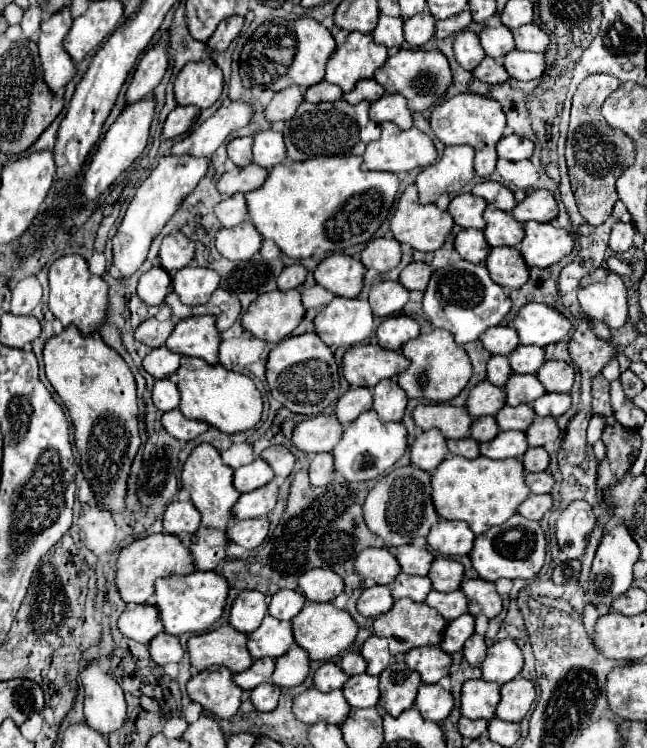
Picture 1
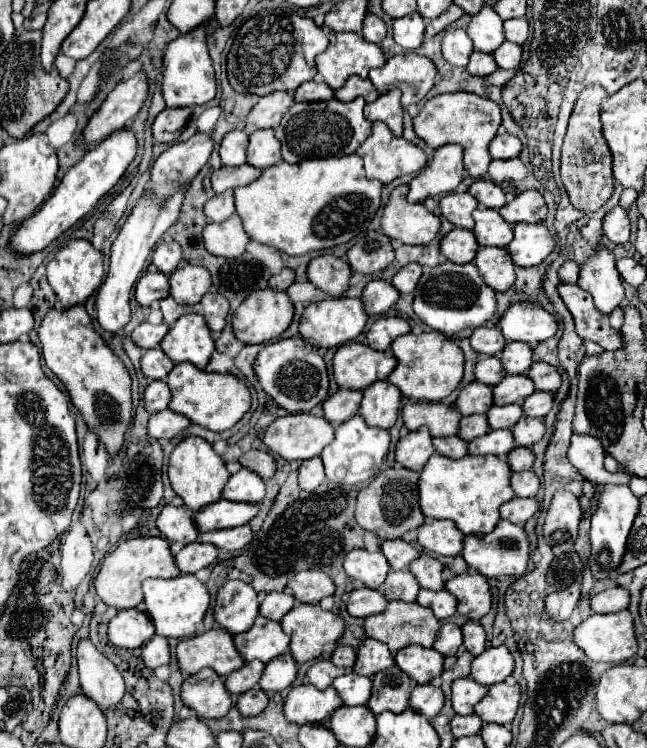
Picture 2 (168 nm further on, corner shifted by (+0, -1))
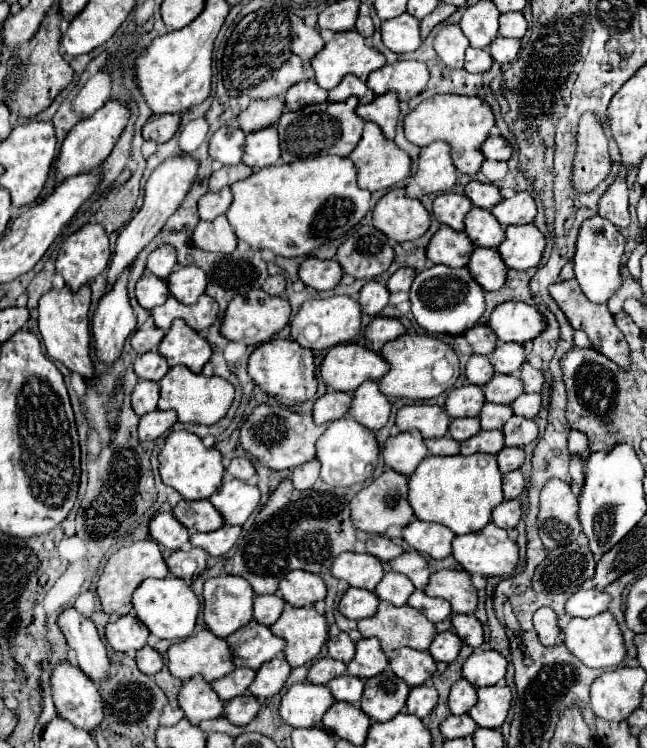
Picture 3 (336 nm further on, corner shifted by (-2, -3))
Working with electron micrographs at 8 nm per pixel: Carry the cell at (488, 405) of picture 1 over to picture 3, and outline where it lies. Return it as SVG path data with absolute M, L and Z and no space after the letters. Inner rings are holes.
M472 384L454 388L446 398L446 412L452 418L478 416L482 406L484 406L484 392L480 386L472 386Z

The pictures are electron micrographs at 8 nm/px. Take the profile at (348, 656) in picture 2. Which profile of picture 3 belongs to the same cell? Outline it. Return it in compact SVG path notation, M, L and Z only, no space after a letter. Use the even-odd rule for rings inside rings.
M340 632L338 636L332 636L328 640L328 654L336 660L342 660L348 664L348 660L354 656L354 642L346 632Z

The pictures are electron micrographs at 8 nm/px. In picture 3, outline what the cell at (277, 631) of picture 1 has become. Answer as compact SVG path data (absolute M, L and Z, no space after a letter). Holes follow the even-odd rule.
M254 620L240 628L238 632L230 634L226 642L230 646L236 668L246 666L258 670L264 662L282 656L284 650L284 640L274 636L268 626L258 624Z

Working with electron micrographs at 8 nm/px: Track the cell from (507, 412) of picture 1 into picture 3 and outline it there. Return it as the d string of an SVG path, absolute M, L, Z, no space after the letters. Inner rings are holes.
M484 404L478 420L482 424L482 430L496 430L496 428L502 428L508 418L512 418L514 412L510 406L504 406L504 404Z

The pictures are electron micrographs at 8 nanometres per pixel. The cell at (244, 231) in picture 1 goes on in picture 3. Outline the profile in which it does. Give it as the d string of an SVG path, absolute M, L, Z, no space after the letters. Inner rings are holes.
M218 216L212 222L198 222L192 240L196 240L196 246L208 252L222 252L222 254L230 254L236 250L236 234L230 228L226 216Z

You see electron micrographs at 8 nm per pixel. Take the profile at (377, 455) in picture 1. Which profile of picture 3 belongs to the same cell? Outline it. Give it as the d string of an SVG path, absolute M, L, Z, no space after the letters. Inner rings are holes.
M350 416L334 420L328 424L326 432L316 442L316 458L320 460L320 478L330 486L352 486L364 482L372 476L378 464L378 442L374 432L356 424Z

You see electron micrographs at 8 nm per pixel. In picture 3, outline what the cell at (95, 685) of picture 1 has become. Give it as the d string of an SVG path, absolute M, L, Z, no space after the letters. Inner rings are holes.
M66 606L58 616L58 628L62 630L68 646L76 650L78 666L86 676L90 676L94 682L110 676L106 646L90 618L82 616L74 606Z

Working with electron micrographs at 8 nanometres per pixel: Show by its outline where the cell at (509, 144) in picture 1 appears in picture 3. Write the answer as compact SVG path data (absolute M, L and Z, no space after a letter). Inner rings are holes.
M488 136L482 144L482 154L488 160L508 160L512 154L512 146L502 136Z

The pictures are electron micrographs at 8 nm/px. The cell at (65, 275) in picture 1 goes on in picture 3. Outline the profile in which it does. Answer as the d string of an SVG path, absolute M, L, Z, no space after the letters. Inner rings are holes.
M88 222L70 234L56 258L56 270L72 290L96 278L110 260L108 234L98 222Z

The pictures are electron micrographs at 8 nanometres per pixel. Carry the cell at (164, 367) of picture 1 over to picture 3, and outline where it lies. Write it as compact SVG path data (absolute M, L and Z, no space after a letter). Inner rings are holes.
M146 352L146 354L140 354L136 360L134 360L134 372L140 380L162 380L168 372L168 364L164 360L164 356L160 356L158 352Z

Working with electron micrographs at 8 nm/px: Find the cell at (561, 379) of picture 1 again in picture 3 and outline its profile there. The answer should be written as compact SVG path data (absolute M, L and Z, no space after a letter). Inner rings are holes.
M528 362L522 364L520 368L520 378L524 384L524 392L540 392L544 384L544 374L538 368L532 368Z

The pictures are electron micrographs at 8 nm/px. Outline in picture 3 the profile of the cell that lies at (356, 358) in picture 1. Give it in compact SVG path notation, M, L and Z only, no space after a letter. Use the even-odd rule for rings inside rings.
M342 344L328 350L320 364L320 376L328 390L354 392L362 382L378 382L388 372L388 362L360 344Z

